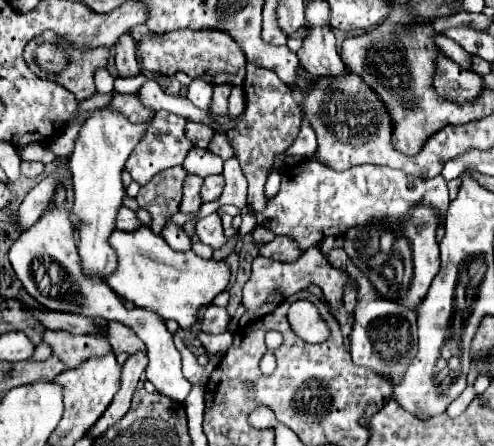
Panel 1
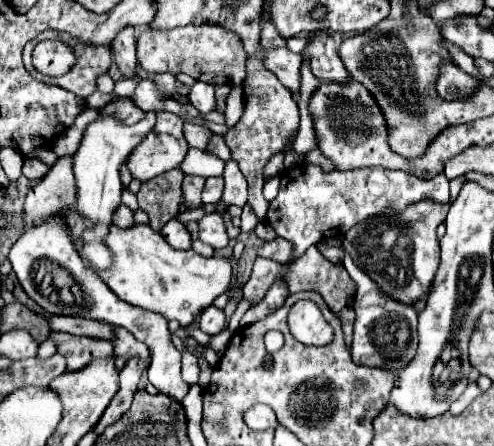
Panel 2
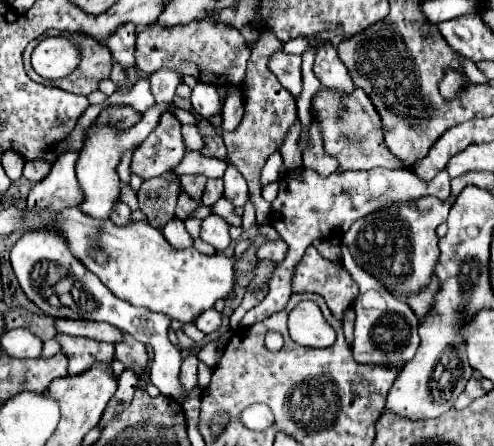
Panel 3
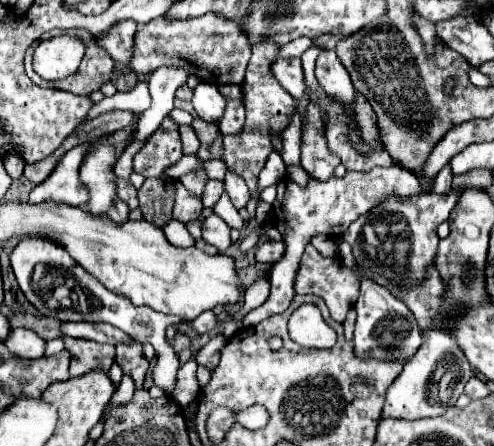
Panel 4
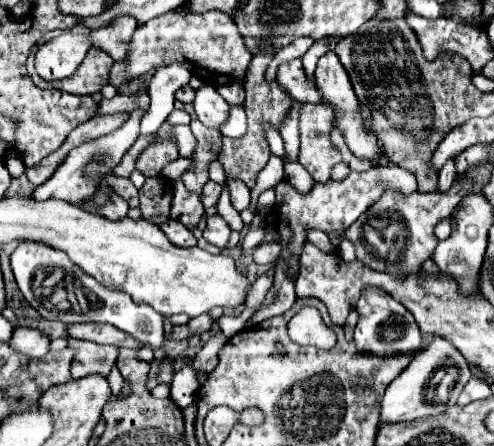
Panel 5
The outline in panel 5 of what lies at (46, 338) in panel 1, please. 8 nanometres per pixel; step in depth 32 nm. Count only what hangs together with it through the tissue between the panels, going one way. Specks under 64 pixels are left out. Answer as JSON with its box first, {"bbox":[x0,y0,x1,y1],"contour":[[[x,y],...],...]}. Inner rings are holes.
{"bbox":[68,338,118,378],"contour":[[[68,338],[68,346],[76,352],[72,360],[72,378],[82,378],[88,374],[102,374],[108,376],[110,368],[116,362],[118,348],[116,346],[104,346],[88,340],[76,340]]]}

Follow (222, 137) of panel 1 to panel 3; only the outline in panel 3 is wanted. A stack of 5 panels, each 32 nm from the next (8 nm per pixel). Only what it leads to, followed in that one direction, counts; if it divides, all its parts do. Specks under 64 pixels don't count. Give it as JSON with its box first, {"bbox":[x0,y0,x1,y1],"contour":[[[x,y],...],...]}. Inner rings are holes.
{"bbox":[198,122,226,158],"contour":[[[200,122],[198,124],[200,126],[200,130],[202,130],[202,134],[206,136],[206,146],[202,148],[202,154],[204,156],[214,156],[214,158],[226,158],[226,148],[224,148],[224,140],[222,140],[222,136],[218,136],[216,132],[214,132],[214,128],[208,124],[208,122]]]}

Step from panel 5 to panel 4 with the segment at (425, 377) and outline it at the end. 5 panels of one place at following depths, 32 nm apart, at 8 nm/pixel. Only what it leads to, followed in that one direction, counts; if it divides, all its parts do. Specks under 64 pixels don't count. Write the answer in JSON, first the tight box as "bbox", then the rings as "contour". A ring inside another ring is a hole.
{"bbox":[382,316,474,420],"contour":[[[446,316],[440,324],[422,330],[422,346],[418,348],[414,358],[404,364],[404,370],[388,388],[382,416],[404,418],[404,420],[434,418],[444,414],[448,408],[456,404],[458,396],[462,394],[466,382],[474,376],[474,372],[464,352],[460,352],[456,340],[452,340],[452,332],[444,332],[444,328],[448,328],[450,318],[452,316]]]}

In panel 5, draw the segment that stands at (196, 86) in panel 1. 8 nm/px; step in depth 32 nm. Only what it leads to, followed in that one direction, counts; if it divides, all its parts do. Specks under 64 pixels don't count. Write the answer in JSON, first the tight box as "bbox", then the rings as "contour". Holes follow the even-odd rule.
{"bbox":[192,84,228,128],"contour":[[[212,84],[200,86],[192,104],[198,114],[198,120],[208,128],[220,128],[220,124],[228,116],[228,102],[218,94]]]}

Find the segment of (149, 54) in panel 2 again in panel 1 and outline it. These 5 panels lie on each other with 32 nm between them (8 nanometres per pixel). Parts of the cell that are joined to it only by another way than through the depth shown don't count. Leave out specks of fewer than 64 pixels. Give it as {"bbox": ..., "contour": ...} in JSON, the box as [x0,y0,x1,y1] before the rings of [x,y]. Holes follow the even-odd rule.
{"bbox":[140,30,246,86],"contour":[[[174,30],[162,36],[144,36],[140,40],[142,68],[162,74],[176,74],[178,70],[190,78],[200,76],[208,84],[232,84],[242,86],[246,74],[246,58],[240,46],[220,30]]]}

